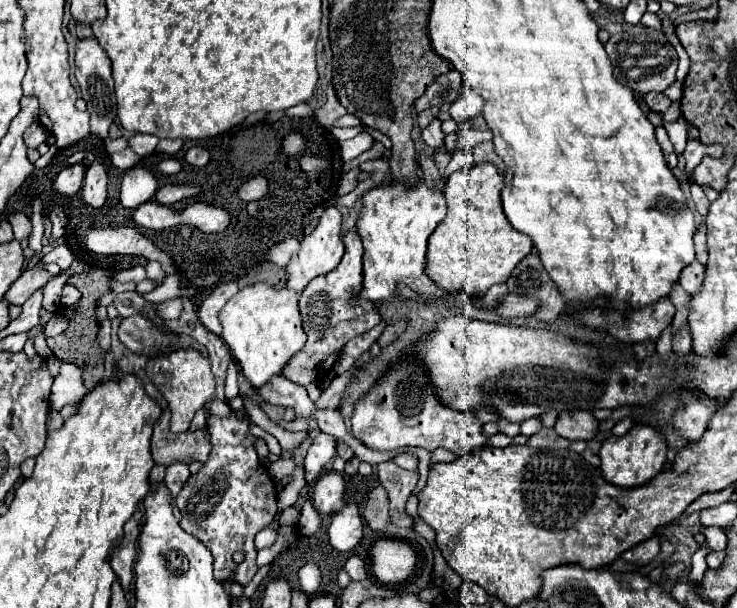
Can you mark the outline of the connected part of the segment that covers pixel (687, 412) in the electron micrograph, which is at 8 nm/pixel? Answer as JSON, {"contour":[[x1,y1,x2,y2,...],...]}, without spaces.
{"contour":[[681,393,681,401,685,403,683,409,677,409,675,413,675,429,687,439,687,441,699,441,703,435,707,421,713,417,713,413,721,407,719,399,709,397,697,397,695,393]]}

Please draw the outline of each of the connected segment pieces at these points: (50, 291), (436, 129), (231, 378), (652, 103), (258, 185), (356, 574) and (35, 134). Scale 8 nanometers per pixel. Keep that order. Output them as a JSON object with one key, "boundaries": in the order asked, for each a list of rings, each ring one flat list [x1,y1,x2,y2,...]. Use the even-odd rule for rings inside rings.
{"boundaries":[[[63,271,61,275,57,275,55,279,51,279,45,287,43,287,43,309,47,309,49,313,53,313,59,307,59,297,61,297,61,289,65,287,65,281,71,277,73,273]],[[433,119,423,129,423,141,431,147,443,147,443,131,441,131,441,121,439,119]],[[231,359,229,367,227,367,227,379,225,379,225,397,227,397,227,401,237,397,237,393,239,393,239,387,237,387,237,363,235,363,235,359]],[[647,93,645,95,645,103,649,105,651,111,657,111,657,113,663,113,669,105,671,105,671,99,665,97,663,93]],[[255,176,245,181,239,189,237,195,241,201,257,201,267,193,267,179,265,177]],[[349,557,349,561,345,563,345,571,349,573,349,577,351,577,353,581,367,577,367,565,365,565,363,559,359,559,359,557]],[[33,123,31,127,27,127,27,133,23,133,23,141,27,147,37,147,45,143,45,137,47,137,47,131,39,123]]]}

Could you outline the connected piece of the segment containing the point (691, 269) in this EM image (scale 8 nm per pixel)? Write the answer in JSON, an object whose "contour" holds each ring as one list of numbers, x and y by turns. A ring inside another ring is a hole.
{"contour":[[697,259,683,267,683,273,679,275,679,283,683,285,683,289,689,293,689,295,695,295,699,289,701,289,701,283,703,283,703,273,705,273,705,265,699,263]]}

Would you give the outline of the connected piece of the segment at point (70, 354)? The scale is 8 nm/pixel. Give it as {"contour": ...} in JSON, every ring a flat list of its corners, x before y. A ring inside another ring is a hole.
{"contour":[[91,269,89,273,89,287,87,287,87,293,85,297,79,299,79,303,71,305,71,307,59,307,57,313,67,317,69,319,69,327,55,335,55,337,47,337,47,345,51,347,53,355,59,357,61,361,69,361,69,363,75,363,81,373,83,373,83,381,85,381,85,387,87,389,93,389,105,375,105,367,103,367,103,351,97,347,97,341,95,341,95,335,99,331,99,323,95,319,95,307,97,307,97,301,101,295,105,295,109,291,109,279,107,275,101,271,101,269]]}

